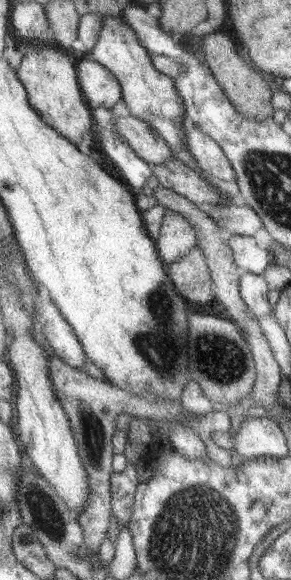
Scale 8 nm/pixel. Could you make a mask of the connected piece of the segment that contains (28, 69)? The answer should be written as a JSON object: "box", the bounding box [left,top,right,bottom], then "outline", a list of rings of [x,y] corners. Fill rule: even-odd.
{"box":[16,46,91,144],"outline":[[[27,46],[21,66],[16,67],[19,79],[26,87],[28,99],[35,112],[42,117],[51,128],[62,133],[71,144],[79,144],[85,134],[91,132],[91,108],[87,106],[79,82],[78,68],[75,58],[61,54],[59,50],[51,50],[47,46]]]}

